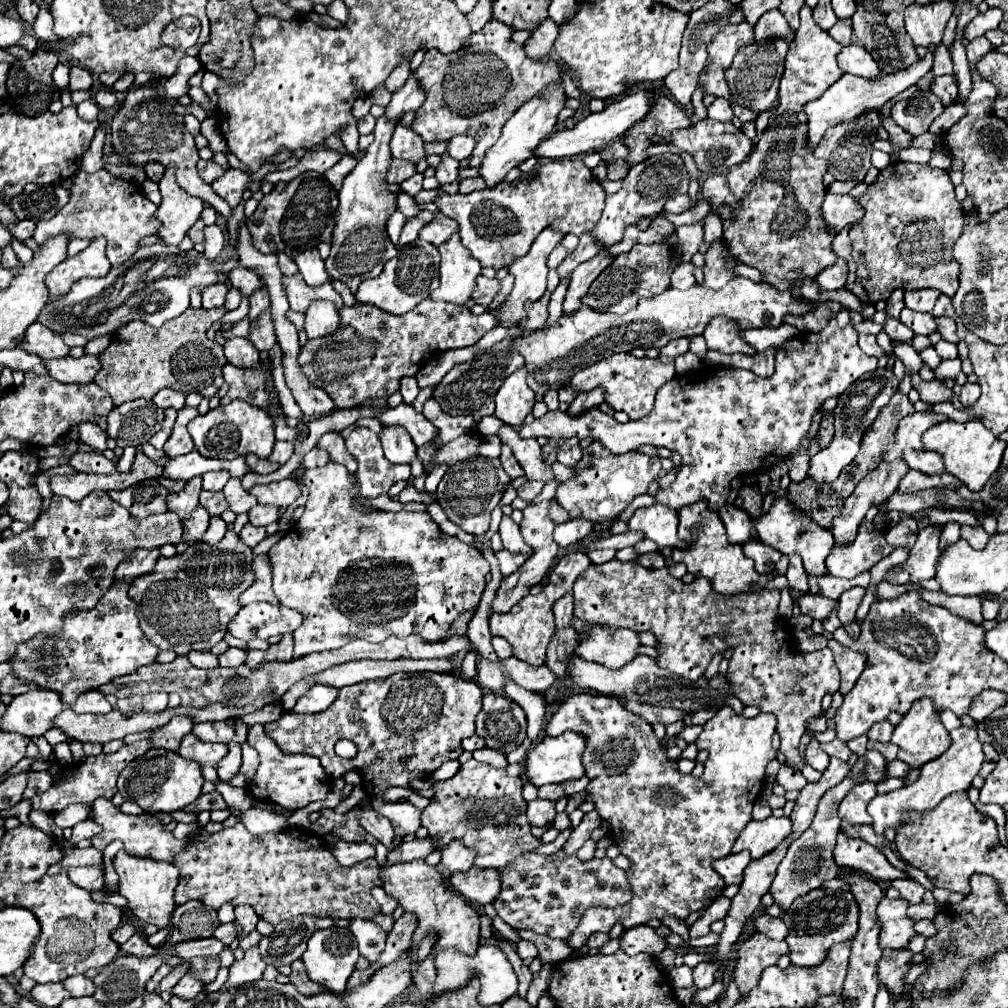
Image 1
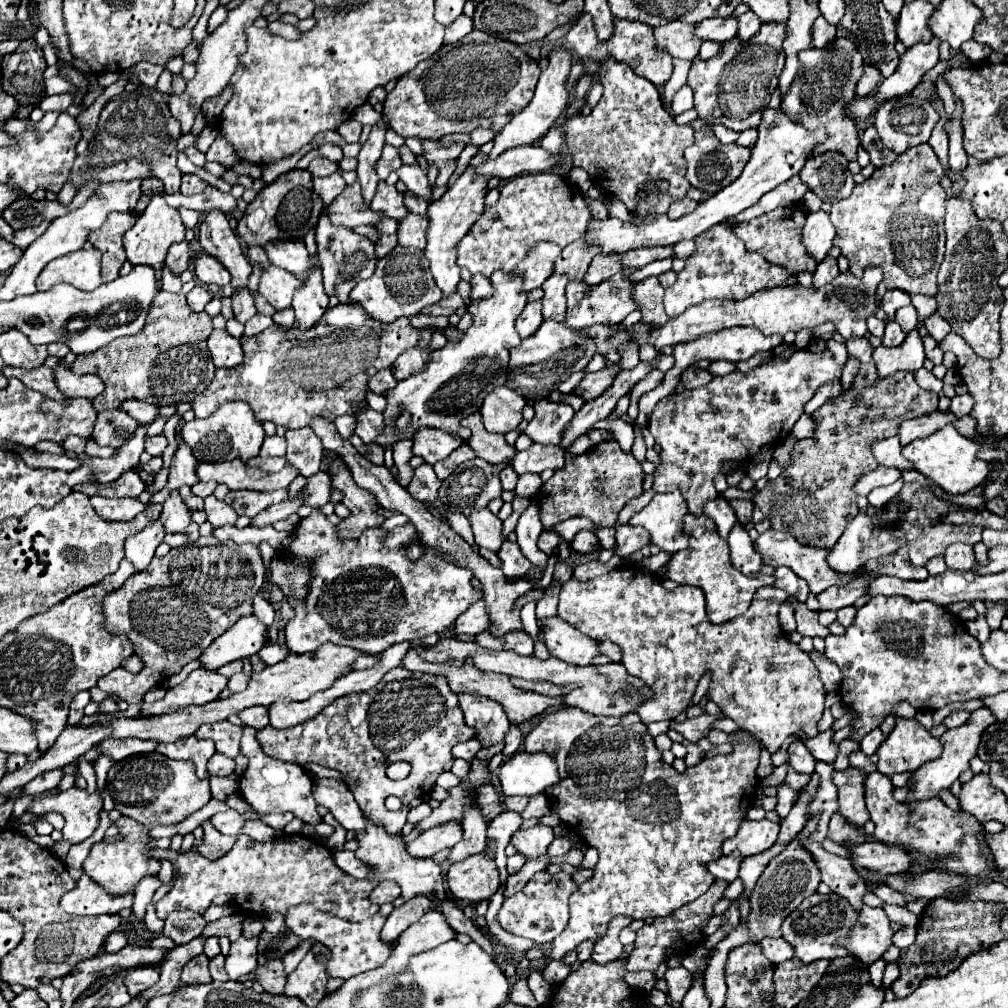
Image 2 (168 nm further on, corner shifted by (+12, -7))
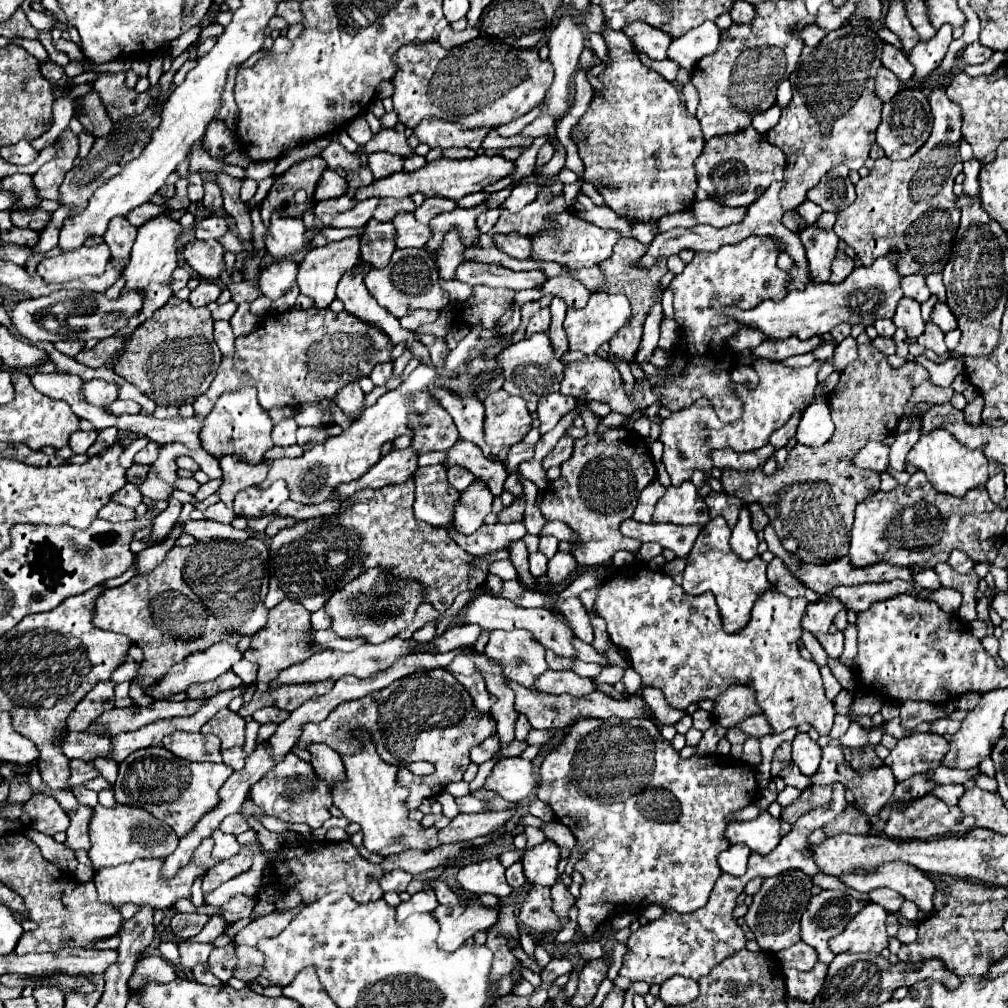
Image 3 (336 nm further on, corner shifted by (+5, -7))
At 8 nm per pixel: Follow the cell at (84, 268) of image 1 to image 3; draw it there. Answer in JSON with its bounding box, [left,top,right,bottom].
[37,244,109,284]

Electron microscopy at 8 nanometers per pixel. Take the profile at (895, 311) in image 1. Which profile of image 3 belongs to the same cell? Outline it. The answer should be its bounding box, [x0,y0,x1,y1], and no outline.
[901,276,931,302]

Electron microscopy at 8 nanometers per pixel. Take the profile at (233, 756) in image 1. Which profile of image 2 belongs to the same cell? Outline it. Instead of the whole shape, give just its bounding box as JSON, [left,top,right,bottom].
[208,754,234,776]

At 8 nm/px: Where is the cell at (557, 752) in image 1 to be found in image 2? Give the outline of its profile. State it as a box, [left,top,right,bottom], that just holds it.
[498,752,558,796]

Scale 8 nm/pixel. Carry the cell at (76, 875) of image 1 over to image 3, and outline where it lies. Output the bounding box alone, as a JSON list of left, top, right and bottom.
[95,838,215,908]

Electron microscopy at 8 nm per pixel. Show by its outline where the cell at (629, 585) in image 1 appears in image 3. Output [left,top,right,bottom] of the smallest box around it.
[595,568,833,736]

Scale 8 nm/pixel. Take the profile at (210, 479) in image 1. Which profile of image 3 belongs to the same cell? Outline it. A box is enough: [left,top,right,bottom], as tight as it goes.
[195,480,223,500]

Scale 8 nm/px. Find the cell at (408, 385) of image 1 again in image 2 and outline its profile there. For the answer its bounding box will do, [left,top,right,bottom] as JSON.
[368,368,396,394]

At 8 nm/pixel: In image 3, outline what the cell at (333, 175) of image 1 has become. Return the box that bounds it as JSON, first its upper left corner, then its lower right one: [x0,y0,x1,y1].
[315,170,347,200]

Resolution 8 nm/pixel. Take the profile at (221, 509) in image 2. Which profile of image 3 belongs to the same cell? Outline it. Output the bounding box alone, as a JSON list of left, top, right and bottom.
[205,502,235,524]

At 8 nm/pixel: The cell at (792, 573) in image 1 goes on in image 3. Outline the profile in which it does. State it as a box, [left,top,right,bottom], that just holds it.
[767,558,819,602]

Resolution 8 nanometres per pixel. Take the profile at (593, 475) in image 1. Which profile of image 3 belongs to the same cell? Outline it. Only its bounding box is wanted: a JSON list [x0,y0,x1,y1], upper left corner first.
[541,410,657,568]

